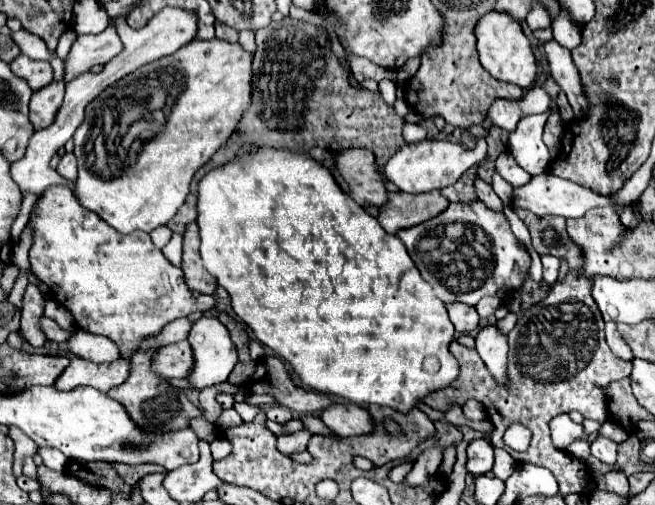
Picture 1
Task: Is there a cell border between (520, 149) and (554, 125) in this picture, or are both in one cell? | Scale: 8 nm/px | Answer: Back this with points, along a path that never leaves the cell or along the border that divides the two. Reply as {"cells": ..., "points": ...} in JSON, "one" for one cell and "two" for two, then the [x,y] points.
{"cells":"two","points":[[551,159],[550,151],[548,150],[548,147],[546,147],[546,144],[543,141],[543,133],[547,119],[549,118],[549,111],[556,108]]}

